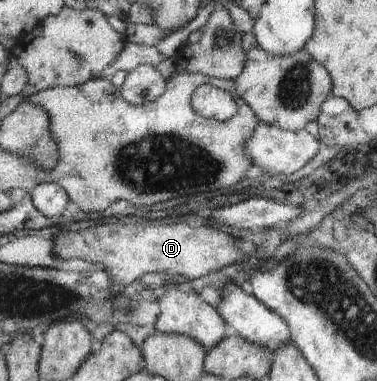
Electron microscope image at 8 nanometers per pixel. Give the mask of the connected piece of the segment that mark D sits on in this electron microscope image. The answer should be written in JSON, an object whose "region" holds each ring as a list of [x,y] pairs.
{"region":[[[162,220],[144,224],[103,223],[79,231],[61,229],[55,233],[52,230],[46,233],[46,237],[54,242],[52,254],[56,259],[84,260],[104,269],[110,276],[114,294],[147,273],[172,272],[189,281],[248,258],[248,254],[238,250],[230,232],[222,232],[219,226],[211,224],[193,227],[188,223]]]}

